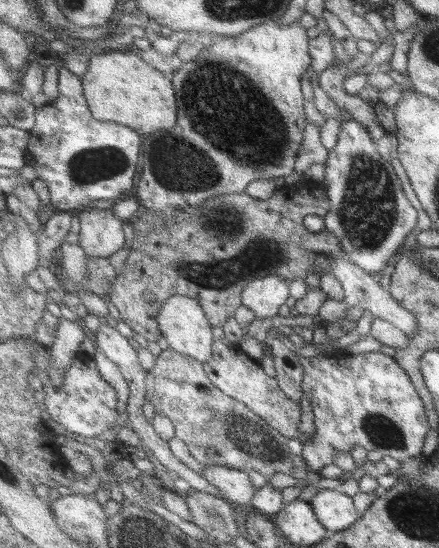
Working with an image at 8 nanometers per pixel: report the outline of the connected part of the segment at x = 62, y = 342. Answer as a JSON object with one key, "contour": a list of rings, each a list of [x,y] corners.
{"contour":[[[58,319],[57,334],[53,346],[49,349],[53,356],[50,382],[55,388],[61,388],[67,370],[77,362],[77,353],[81,343],[89,336],[87,329],[80,321],[71,322],[67,319]]]}

